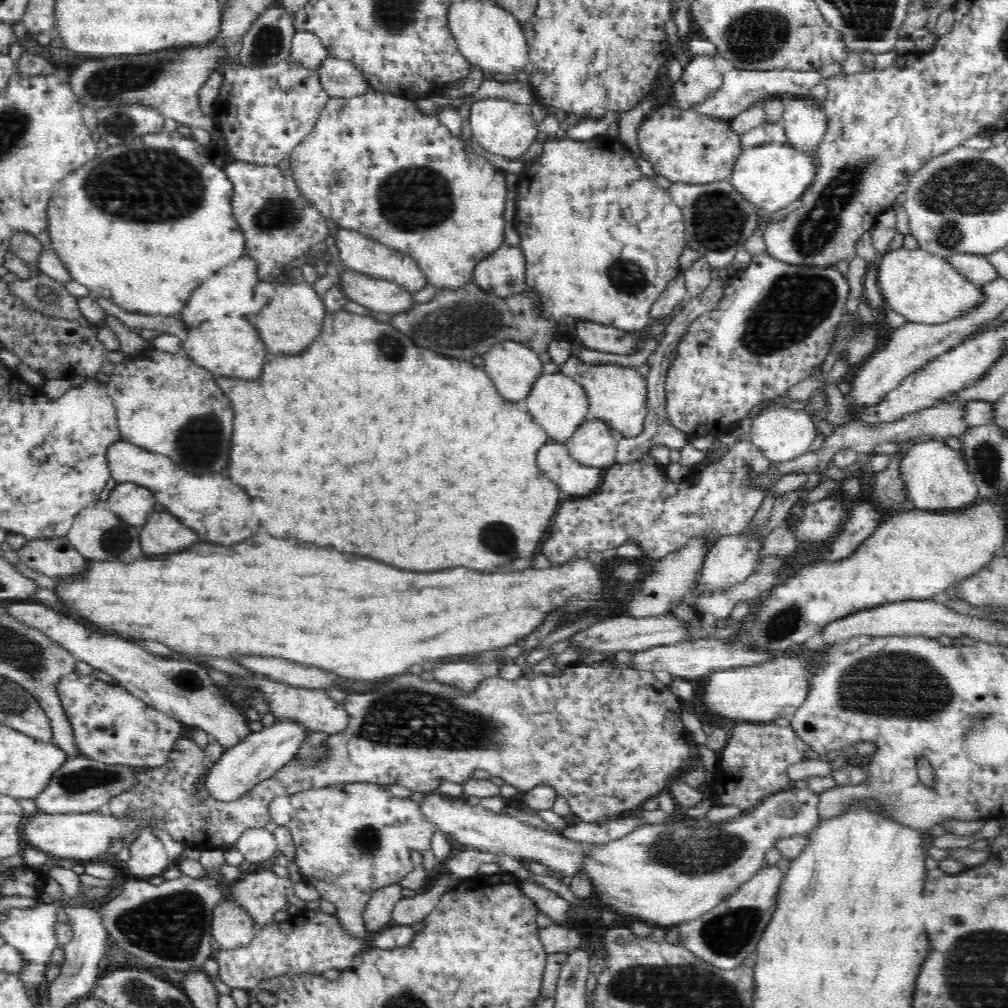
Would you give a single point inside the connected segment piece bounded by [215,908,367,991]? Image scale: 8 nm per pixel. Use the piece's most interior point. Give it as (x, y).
(311, 941)

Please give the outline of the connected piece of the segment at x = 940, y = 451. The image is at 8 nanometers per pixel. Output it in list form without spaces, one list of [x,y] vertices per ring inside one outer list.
[[[932,439],[912,445],[901,456],[899,470],[915,509],[930,512],[964,511],[974,507],[980,500],[979,488],[973,481],[972,473],[968,472],[962,455],[942,440]]]

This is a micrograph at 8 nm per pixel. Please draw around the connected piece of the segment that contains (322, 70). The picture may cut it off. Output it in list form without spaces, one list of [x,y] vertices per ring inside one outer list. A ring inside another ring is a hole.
[[[327,57],[317,68],[317,74],[329,98],[350,99],[370,90],[361,72],[347,60]]]

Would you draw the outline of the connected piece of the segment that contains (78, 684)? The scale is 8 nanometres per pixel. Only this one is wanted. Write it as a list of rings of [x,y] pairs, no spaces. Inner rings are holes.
[[[68,673],[60,677],[55,691],[72,729],[79,756],[104,764],[125,764],[152,768],[164,764],[174,741],[180,737],[182,724],[153,706],[132,696],[125,688],[110,685],[96,676]]]

